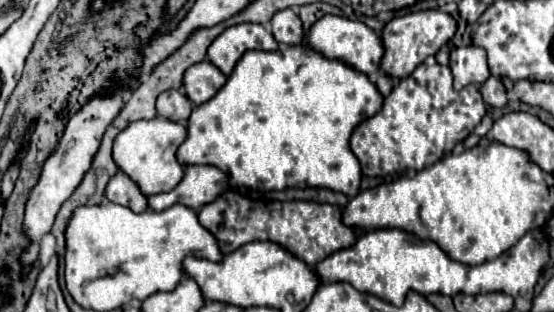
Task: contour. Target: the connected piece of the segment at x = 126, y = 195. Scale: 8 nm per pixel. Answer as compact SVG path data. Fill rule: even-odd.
M116 173L112 181L108 181L108 189L104 191L104 195L112 203L128 205L128 209L132 209L134 213L142 213L148 209L146 197L140 193L136 183L130 181L130 177L124 173Z

